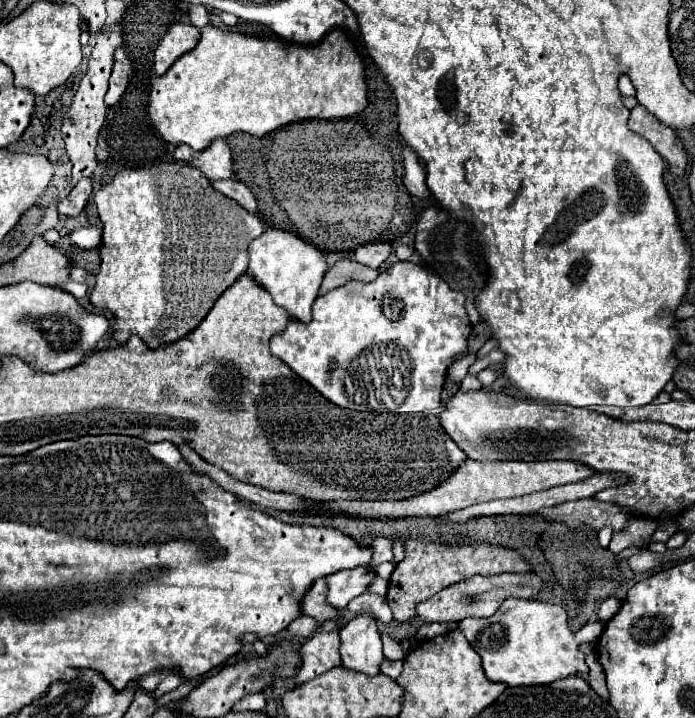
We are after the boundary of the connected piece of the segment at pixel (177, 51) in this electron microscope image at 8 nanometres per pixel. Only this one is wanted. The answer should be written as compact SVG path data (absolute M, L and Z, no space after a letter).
M188 23L172 25L166 37L160 41L160 45L154 51L156 75L164 75L178 57L192 51L198 45L198 39L200 39L200 31L194 25L188 25Z

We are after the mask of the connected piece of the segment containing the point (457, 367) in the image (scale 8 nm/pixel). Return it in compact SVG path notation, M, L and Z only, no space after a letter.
M472 353L470 357L464 357L464 359L460 359L460 361L456 361L456 363L450 367L448 377L450 377L452 381L462 381L462 379L468 375L468 369L470 369L474 363L476 363L476 353Z

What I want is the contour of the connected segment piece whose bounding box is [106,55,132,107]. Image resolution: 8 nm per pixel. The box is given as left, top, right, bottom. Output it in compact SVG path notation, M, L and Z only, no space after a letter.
M116 55L114 73L110 77L110 87L106 93L106 105L108 107L114 107L120 101L120 97L124 95L124 91L130 83L130 77L132 77L132 65L118 65L118 55Z

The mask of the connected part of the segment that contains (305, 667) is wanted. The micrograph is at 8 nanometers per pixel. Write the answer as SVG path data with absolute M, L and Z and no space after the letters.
M320 631L320 633L312 635L300 647L302 667L296 675L296 687L302 685L304 681L310 681L310 679L334 669L334 667L340 667L338 647L340 647L338 631L332 631L332 633Z

